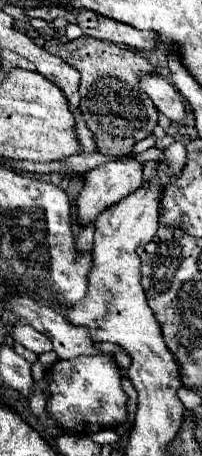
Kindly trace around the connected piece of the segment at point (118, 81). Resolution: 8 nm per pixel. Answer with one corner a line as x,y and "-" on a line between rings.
80,36
66,44
52,38
44,44
44,50
62,58
66,64
70,64
82,74
80,110
88,128
96,136
98,152
108,156
128,156
138,140
144,140
152,134
158,122
158,110
148,98
148,94
140,90
140,76
152,74
154,68
144,56
124,46
102,42
90,36

